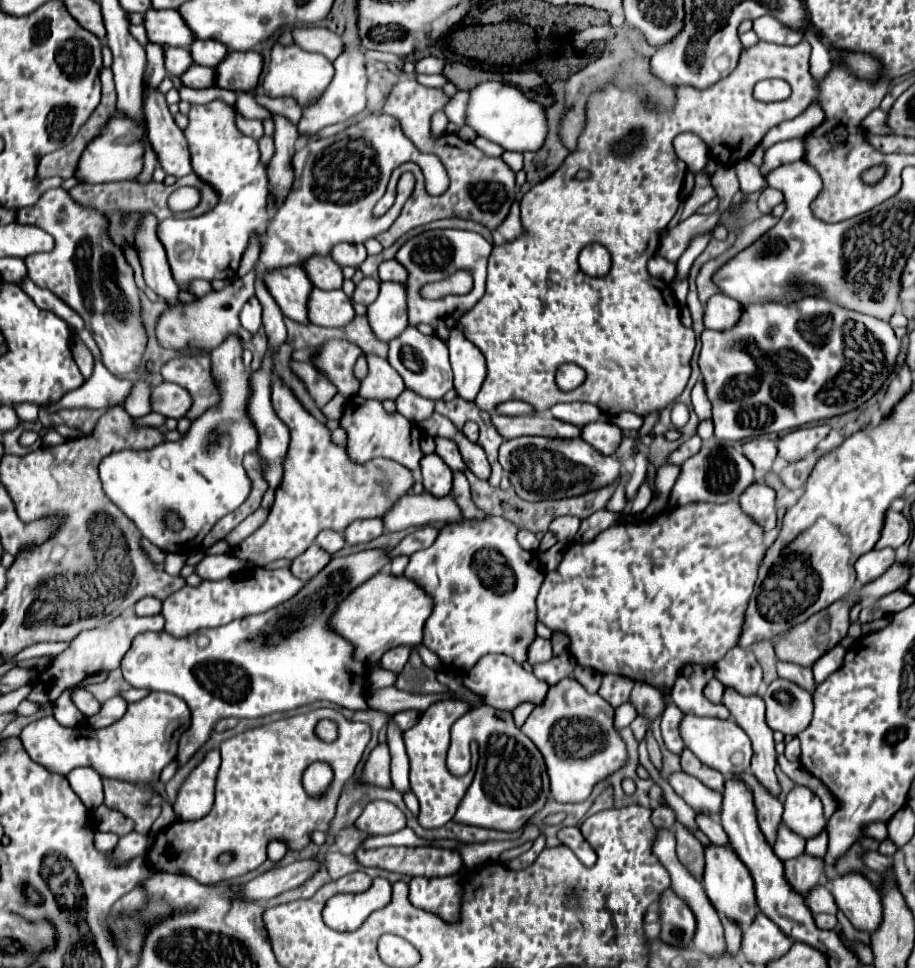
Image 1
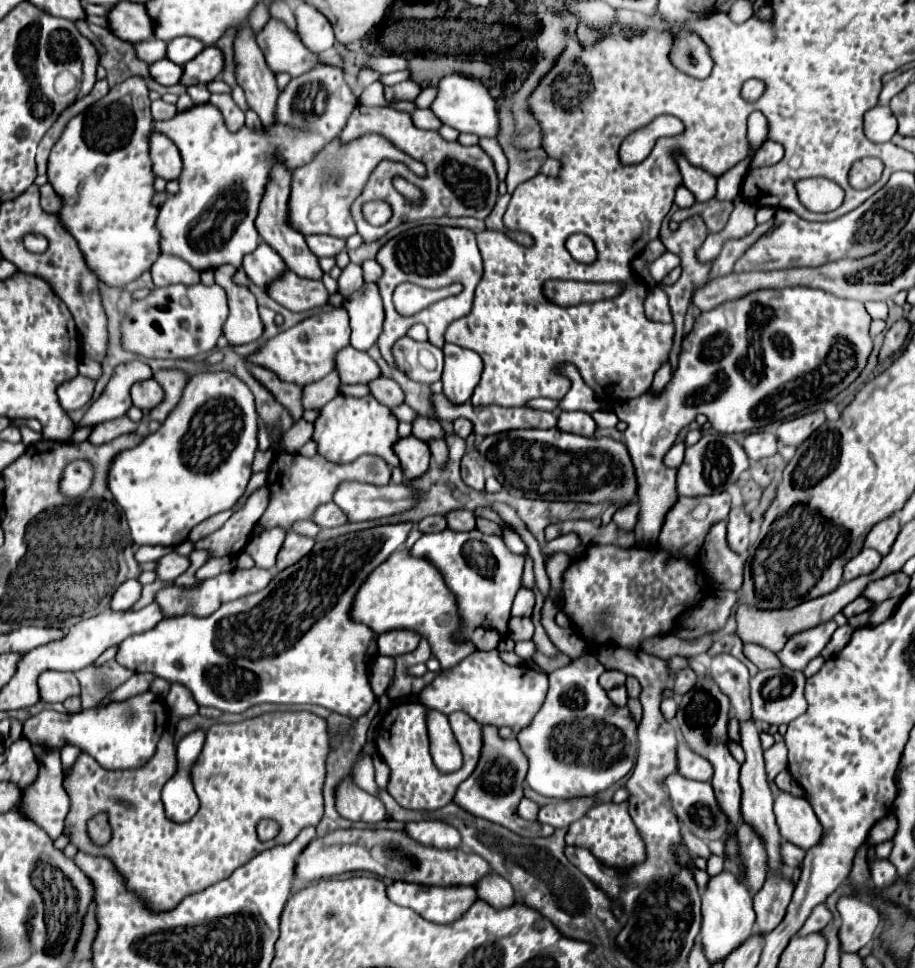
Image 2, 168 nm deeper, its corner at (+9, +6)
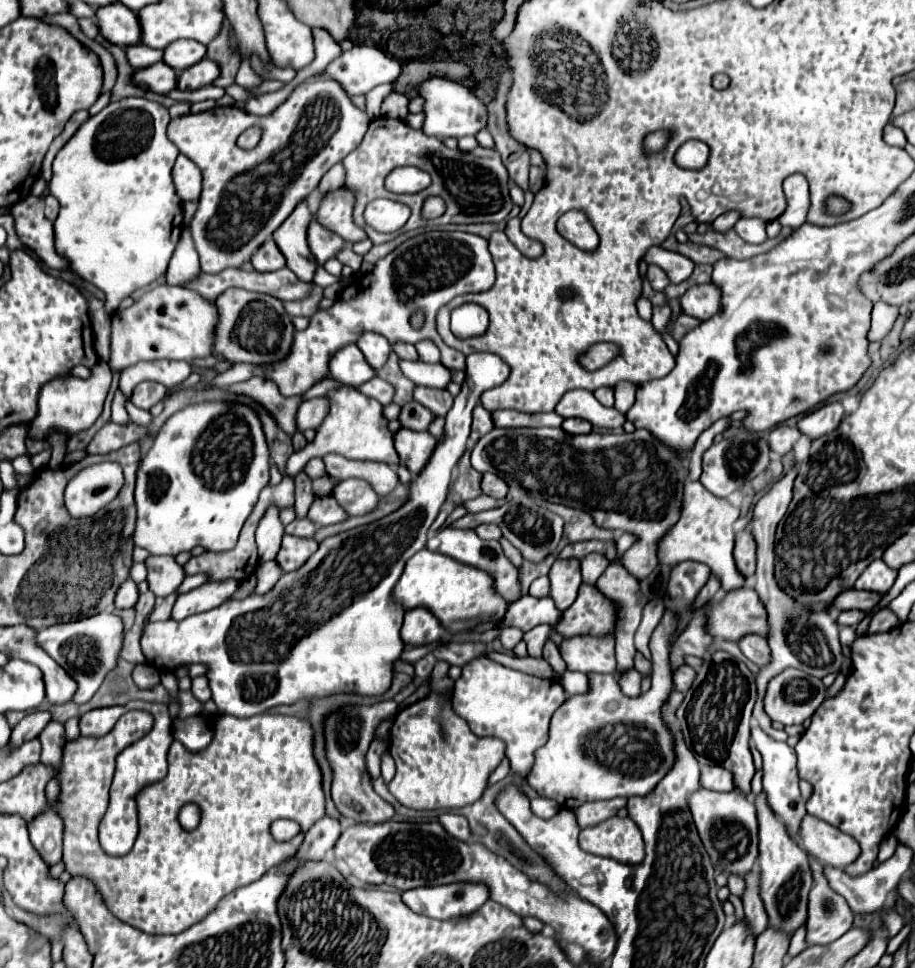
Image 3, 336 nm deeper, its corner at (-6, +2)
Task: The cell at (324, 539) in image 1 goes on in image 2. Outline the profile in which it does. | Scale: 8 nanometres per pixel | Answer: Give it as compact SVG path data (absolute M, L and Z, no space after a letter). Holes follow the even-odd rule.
M298 521L292 529L294 529L298 535L312 537L312 539L316 539L316 535L320 533L320 527L318 527L314 521Z

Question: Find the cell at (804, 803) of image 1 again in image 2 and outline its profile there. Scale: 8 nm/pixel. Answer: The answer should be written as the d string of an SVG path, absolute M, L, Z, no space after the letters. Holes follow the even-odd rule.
M782 791L774 801L774 815L780 835L786 841L802 849L810 849L820 841L822 825L804 797L794 797L792 793Z

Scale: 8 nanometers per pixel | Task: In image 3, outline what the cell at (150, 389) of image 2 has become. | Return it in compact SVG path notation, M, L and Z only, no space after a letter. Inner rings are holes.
M155 381L139 383L131 393L131 403L139 409L151 409L157 401L161 401L165 397L165 391L167 389Z

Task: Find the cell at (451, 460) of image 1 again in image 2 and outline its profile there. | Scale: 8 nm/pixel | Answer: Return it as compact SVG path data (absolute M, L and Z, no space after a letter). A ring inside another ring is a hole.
M418 417L414 423L412 423L412 435L418 437L420 441L432 441L432 437L440 437L444 439L446 433L444 429L440 427L440 423L436 419L430 419L430 417Z

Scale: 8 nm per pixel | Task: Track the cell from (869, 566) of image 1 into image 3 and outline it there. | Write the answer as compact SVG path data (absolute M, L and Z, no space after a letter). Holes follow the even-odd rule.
M877 559L859 575L859 579L855 583L855 589L865 589L865 591L885 595L893 587L895 579L897 579L897 571L887 567L885 561Z

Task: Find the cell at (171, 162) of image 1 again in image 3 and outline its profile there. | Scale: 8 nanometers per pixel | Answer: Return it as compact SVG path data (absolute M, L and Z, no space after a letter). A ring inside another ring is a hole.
M185 155L177 157L173 167L173 183L181 201L197 201L201 195L201 171Z

